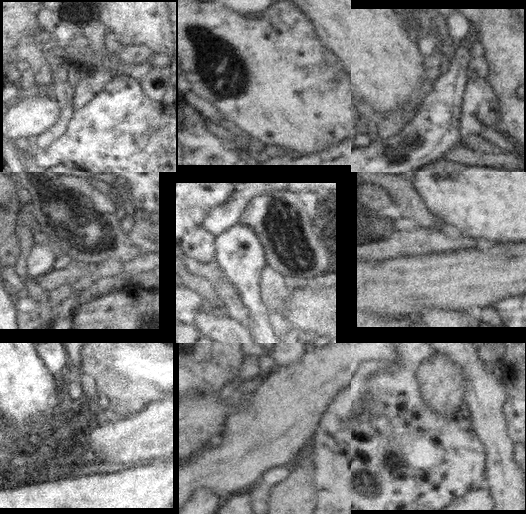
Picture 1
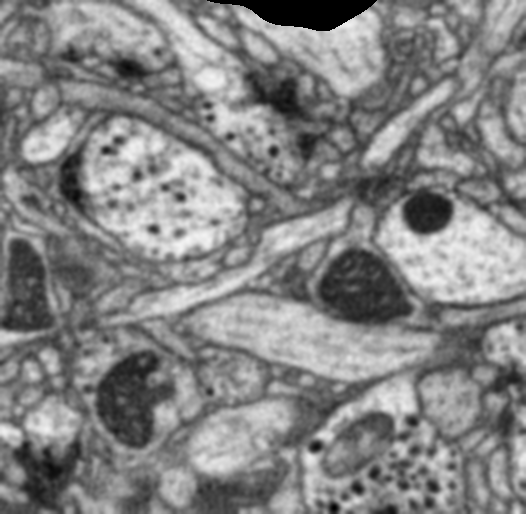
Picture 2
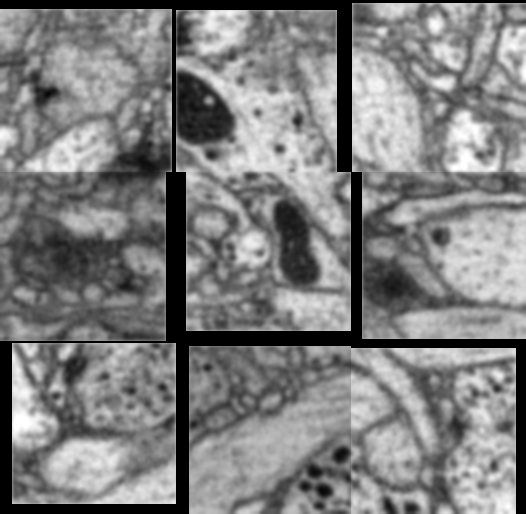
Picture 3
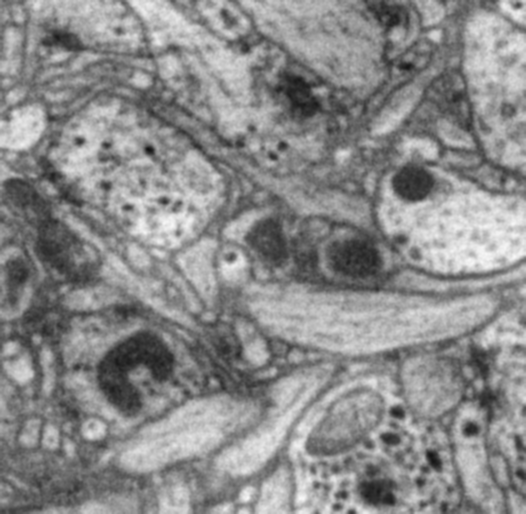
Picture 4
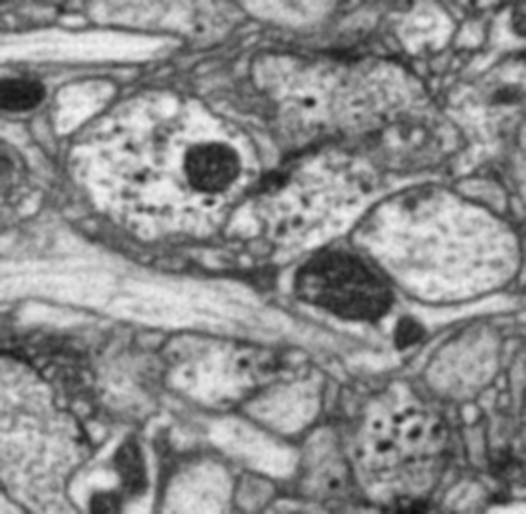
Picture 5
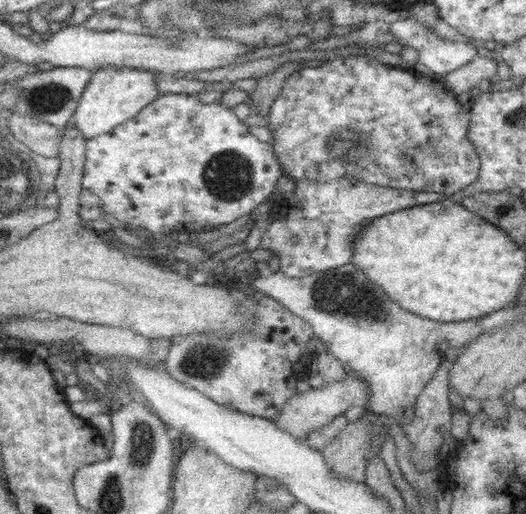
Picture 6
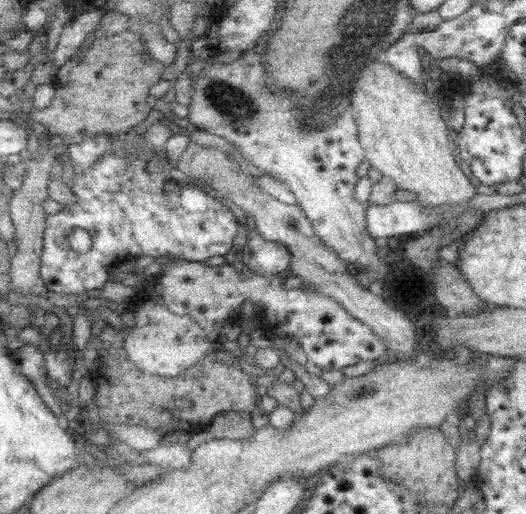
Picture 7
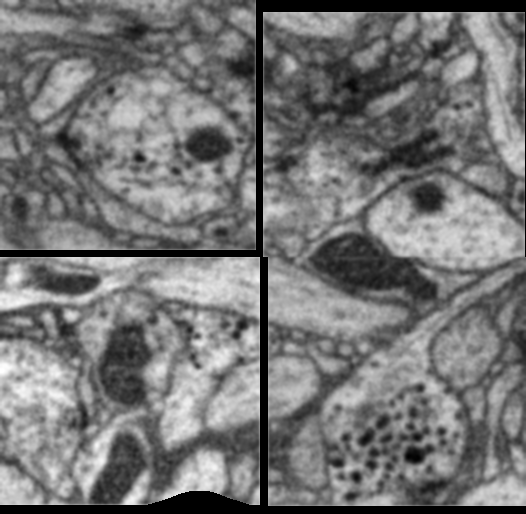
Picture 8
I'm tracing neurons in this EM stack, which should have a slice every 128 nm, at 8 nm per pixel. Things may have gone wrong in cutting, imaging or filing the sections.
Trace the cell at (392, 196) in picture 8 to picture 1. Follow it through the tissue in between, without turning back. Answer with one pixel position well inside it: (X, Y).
(489, 190)

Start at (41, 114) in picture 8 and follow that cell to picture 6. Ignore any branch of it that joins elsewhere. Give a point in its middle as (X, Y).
(114, 96)

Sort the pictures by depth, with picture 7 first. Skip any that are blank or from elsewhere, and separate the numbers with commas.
7, 3, 1, 4, 2, 8, 5, 6

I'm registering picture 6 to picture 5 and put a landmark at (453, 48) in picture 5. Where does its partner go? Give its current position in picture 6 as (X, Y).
(479, 66)

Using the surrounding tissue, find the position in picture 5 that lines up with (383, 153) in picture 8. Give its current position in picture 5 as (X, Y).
(384, 163)

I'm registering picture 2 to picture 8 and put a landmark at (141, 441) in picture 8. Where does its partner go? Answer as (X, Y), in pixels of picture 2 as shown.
(142, 479)

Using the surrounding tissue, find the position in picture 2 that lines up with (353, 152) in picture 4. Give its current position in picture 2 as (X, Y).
(370, 179)

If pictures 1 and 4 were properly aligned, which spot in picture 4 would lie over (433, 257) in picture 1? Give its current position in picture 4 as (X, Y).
(407, 293)

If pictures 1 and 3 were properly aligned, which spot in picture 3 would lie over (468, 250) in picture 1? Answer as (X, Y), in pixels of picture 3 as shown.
(446, 309)

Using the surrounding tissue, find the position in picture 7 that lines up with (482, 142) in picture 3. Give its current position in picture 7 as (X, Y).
(499, 138)

